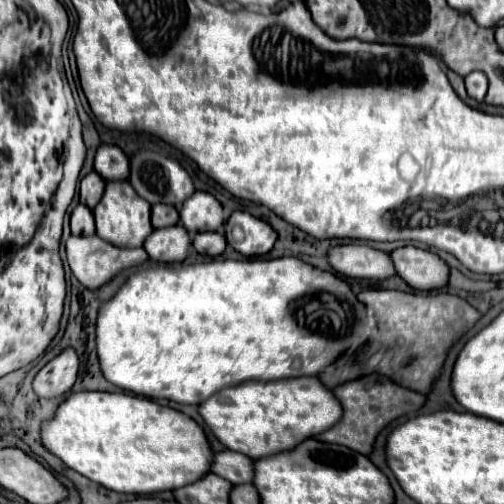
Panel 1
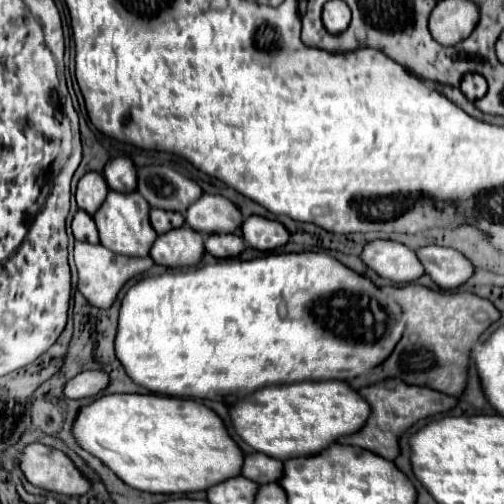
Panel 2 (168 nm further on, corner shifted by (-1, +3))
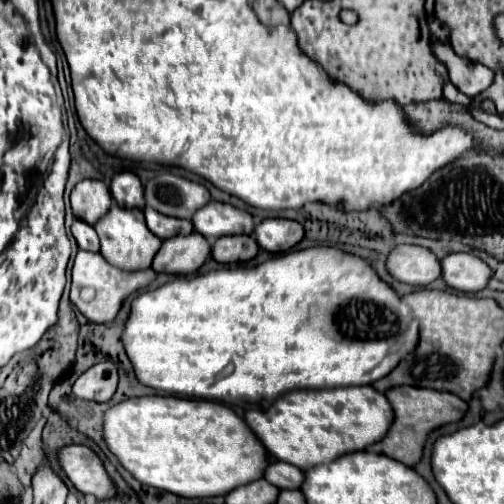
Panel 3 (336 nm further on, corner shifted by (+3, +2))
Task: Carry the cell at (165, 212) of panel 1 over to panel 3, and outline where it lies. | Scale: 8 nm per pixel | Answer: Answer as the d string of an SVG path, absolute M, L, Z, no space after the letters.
M146 207L144 215L146 215L148 229L160 239L170 239L170 237L178 237L178 235L190 235L194 231L192 221L156 213L156 209L152 209L152 207Z

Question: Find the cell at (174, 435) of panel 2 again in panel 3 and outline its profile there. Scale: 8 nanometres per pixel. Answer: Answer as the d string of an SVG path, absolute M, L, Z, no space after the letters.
M136 397L104 413L104 437L120 463L144 485L180 497L216 497L264 477L268 449L230 407L204 399Z

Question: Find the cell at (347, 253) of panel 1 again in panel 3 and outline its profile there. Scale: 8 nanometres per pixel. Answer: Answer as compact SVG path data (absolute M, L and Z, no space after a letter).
M398 245L386 263L390 275L402 283L426 287L442 275L440 259L420 245Z

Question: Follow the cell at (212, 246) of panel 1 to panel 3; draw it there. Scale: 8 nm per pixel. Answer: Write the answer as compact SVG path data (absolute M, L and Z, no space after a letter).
M236 235L236 237L220 237L212 247L212 257L218 263L242 263L250 261L258 253L258 243L250 235Z

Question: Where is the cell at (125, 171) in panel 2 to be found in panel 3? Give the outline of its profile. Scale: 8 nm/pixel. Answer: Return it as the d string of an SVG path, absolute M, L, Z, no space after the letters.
M118 173L112 179L110 193L124 209L144 209L144 187L134 173Z

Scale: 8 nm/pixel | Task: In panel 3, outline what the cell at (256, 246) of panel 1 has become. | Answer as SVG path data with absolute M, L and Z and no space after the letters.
M266 219L256 225L256 241L270 253L288 251L304 239L304 227L290 219Z

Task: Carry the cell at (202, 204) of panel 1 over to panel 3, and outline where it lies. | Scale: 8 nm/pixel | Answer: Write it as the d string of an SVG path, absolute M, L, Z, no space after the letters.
M210 201L204 209L200 209L194 215L192 223L194 223L194 229L204 237L254 233L254 217L248 211L220 201Z

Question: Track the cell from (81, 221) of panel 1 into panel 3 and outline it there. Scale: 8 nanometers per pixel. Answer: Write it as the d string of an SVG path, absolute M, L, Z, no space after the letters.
M76 219L72 223L72 235L74 235L74 239L76 239L76 243L78 243L80 249L94 251L94 253L100 249L100 241L98 241L98 235L96 235L96 231L94 231L92 225Z

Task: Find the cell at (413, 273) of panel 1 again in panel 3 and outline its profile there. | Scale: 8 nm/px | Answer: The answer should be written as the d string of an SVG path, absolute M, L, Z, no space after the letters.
M452 253L442 259L442 277L456 291L478 293L488 285L492 269L476 255Z

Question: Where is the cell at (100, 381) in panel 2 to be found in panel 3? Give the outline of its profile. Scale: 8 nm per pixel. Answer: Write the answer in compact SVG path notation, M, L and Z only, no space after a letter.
M112 361L98 363L82 373L74 383L74 395L88 401L106 403L118 387L118 369Z

